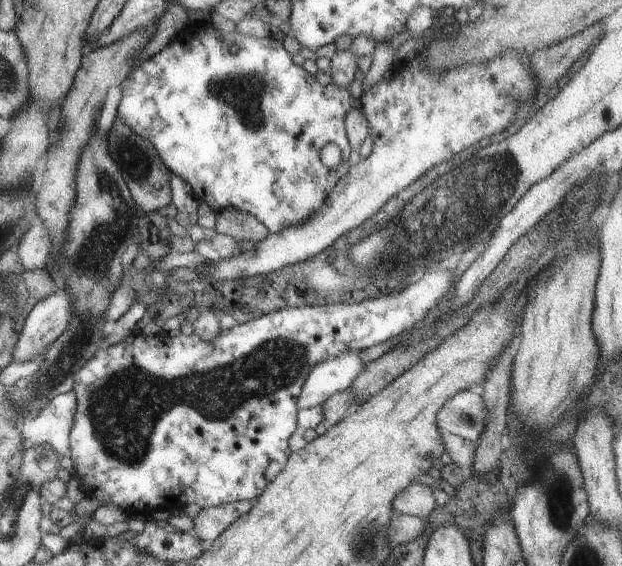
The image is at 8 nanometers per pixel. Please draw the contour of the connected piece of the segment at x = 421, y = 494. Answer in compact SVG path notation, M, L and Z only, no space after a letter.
M410 482L392 500L391 506L396 514L408 514L426 518L434 509L435 500L432 490L426 484Z

